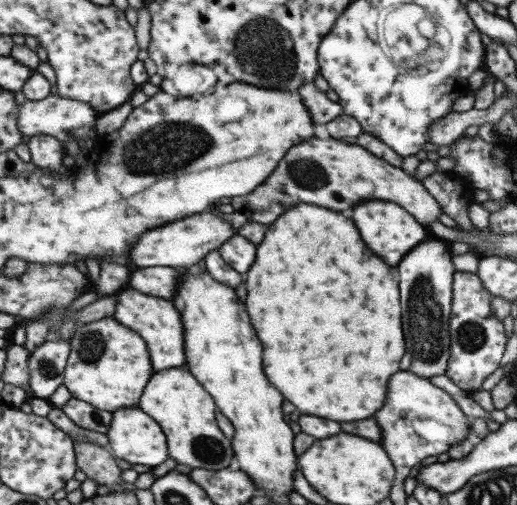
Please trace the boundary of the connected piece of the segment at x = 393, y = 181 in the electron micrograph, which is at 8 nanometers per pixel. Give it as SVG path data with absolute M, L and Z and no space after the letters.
M315 137L291 147L279 161L275 171L261 185L257 185L257 189L242 196L231 196L230 204L235 212L241 213L251 221L271 223L287 207L295 203L313 203L325 209L341 211L367 199L383 199L397 203L407 213L411 213L413 219L421 225L438 221L437 216L441 214L433 196L412 174L406 174L401 168L387 165L385 161L374 157L356 144L349 147L349 144L341 140Z

